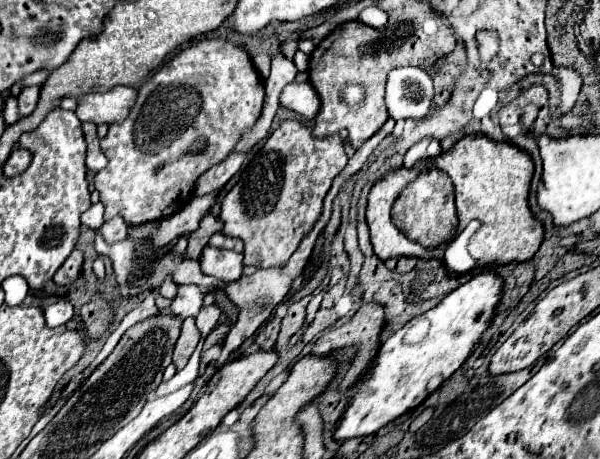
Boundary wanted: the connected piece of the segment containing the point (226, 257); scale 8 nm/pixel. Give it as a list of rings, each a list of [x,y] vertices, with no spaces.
[[[205,247],[199,263],[201,263],[201,271],[205,275],[211,275],[211,277],[231,283],[241,277],[243,255],[237,251],[229,251],[229,249]]]

